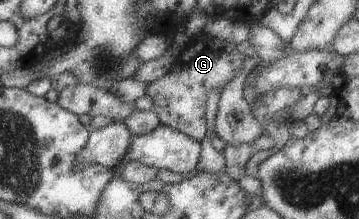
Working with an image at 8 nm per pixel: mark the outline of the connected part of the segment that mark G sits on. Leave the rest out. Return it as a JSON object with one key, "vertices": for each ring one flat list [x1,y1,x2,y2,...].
{"vertices":[[199,32,190,38,185,49,175,59,175,64,147,85,145,95,149,95,153,101,152,109,161,123,201,142,207,134,207,94,212,89,225,88,242,70,245,58,235,43]]}

